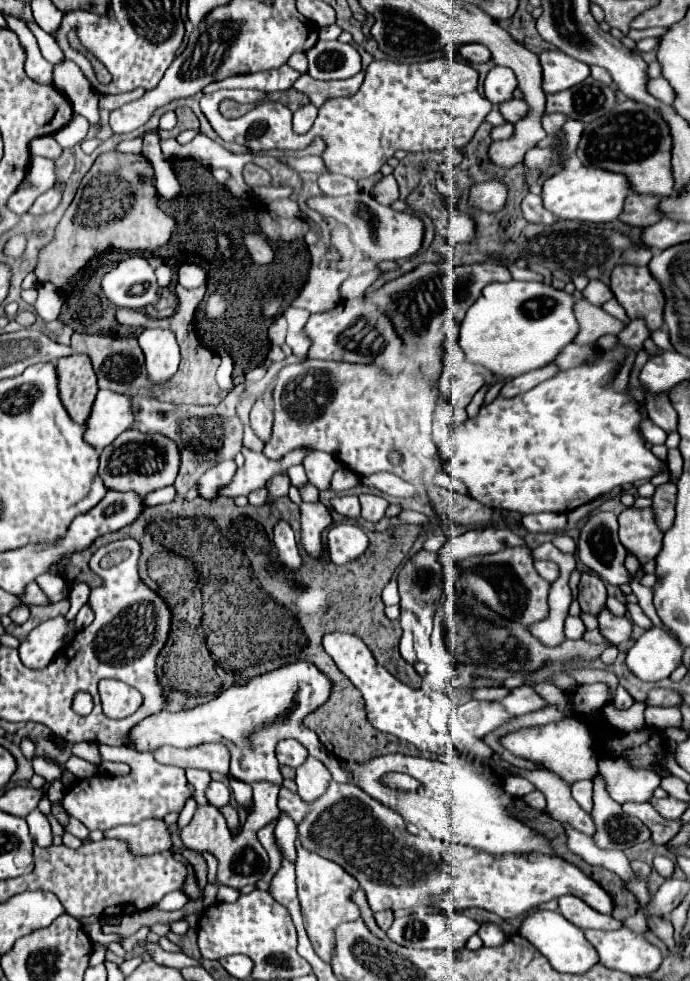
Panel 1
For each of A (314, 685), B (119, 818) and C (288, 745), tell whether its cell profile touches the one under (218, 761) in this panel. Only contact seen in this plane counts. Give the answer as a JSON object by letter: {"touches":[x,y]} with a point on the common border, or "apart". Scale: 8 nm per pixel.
{"A":{"touches":[199,744]},"B":{"touches":[166,764]},"C":"apart"}

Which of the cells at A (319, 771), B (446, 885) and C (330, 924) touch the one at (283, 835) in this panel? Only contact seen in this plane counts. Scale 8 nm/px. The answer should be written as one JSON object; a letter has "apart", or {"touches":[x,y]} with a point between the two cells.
{"A":"apart","B":{"touches":[293,821]},"C":{"touches":[296,852]}}

